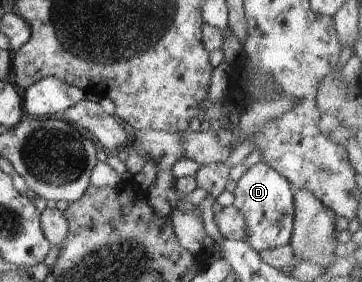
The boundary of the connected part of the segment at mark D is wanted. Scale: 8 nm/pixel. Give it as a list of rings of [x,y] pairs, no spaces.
[[[262,161],[247,169],[246,173],[236,182],[232,205],[246,219],[246,236],[242,240],[257,253],[289,244],[295,221],[295,188],[291,182]]]

